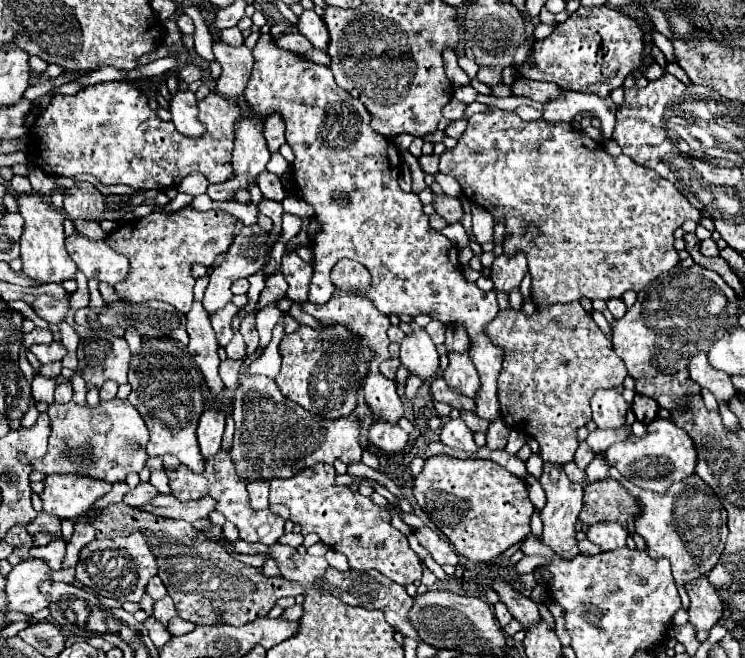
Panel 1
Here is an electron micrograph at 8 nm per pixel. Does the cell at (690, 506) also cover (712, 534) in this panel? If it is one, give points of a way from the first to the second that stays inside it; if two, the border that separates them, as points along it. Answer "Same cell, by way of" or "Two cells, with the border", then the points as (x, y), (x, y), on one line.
Same cell, by way of (701, 520)

